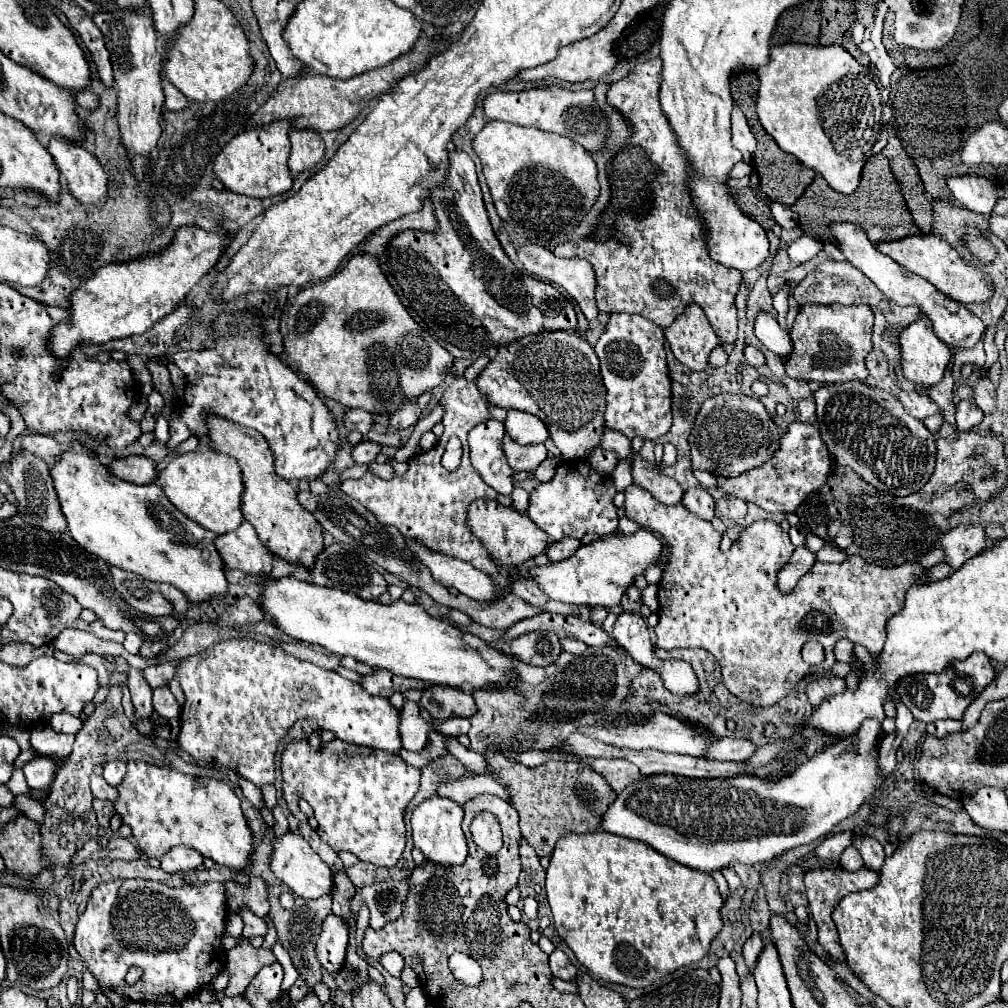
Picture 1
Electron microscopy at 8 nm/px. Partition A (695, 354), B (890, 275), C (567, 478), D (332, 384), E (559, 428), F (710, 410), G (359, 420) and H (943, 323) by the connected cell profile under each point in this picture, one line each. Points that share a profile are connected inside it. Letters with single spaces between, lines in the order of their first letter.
A
B H
C
D
E
F
G

